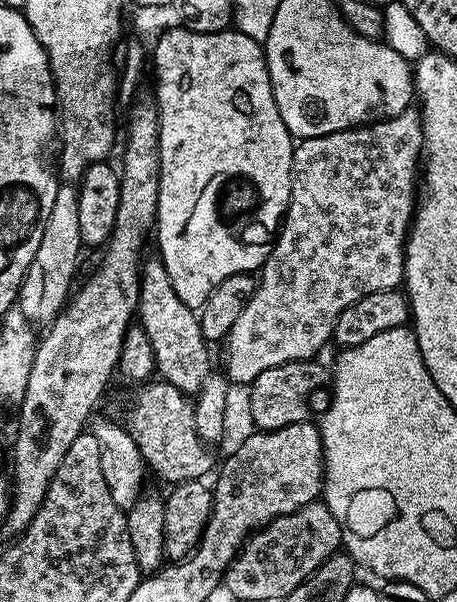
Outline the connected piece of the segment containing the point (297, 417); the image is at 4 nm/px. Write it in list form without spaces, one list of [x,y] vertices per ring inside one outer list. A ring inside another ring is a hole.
[[[316,359],[296,360],[275,366],[271,370],[263,370],[248,385],[249,392],[249,416],[253,419],[254,429],[270,432],[279,430],[283,426],[306,423],[305,399],[312,392],[317,392],[321,387],[328,385],[331,380],[330,373],[323,365],[317,364]]]

